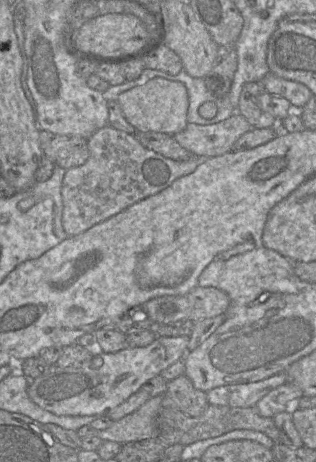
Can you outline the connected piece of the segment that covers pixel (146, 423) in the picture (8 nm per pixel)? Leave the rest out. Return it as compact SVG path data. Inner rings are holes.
M162 396L151 397L133 413L113 422L109 428L97 430L95 437L119 444L155 437L157 435L157 416L161 402Z

